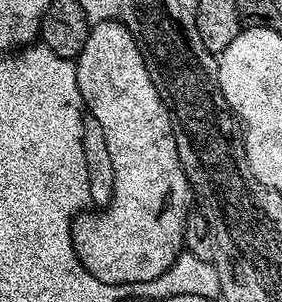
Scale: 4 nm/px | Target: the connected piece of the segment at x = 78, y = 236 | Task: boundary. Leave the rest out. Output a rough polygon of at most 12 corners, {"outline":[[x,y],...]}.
{"outline":[[117,19],[76,59],[115,193],[73,221],[100,283],[151,281],[191,188],[145,52]]}

